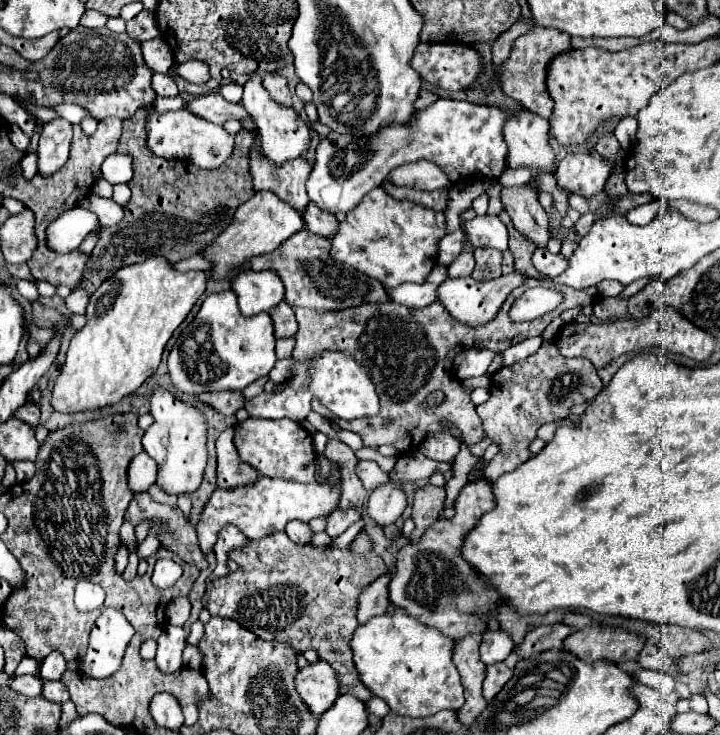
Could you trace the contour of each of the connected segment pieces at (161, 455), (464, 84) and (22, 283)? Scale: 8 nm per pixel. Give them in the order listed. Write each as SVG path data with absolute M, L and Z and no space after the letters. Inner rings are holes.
M160 390L152 396L152 410L154 424L146 430L142 444L144 450L156 460L158 464L158 480L156 484L166 494L194 494L204 476L206 468L206 418L192 406L176 400L170 392Z
M420 44L412 58L420 76L444 90L466 90L480 74L480 56L464 44Z
M12 276L12 280L14 280L14 284L16 284L18 292L20 292L26 300L36 302L36 300L40 298L40 294L38 294L38 290L36 290L36 284L34 284L34 282L30 282L30 280L20 280L20 278L14 278L14 276Z

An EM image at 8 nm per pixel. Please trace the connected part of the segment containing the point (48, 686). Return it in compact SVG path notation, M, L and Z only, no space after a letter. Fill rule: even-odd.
M44 680L44 686L42 686L42 696L50 702L60 702L64 704L70 694L68 694L68 688L64 686L62 680Z

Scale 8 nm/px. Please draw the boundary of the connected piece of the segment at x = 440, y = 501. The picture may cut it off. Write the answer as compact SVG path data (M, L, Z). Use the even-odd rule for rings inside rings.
M426 484L416 490L414 508L412 508L412 520L416 524L416 530L412 532L410 540L418 540L424 534L424 530L438 520L442 508L444 508L444 500L446 500L444 488Z

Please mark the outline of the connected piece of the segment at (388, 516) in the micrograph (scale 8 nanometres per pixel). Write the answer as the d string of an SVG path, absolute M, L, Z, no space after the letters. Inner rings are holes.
M384 482L372 490L366 512L378 526L394 524L406 508L406 494L392 482Z

